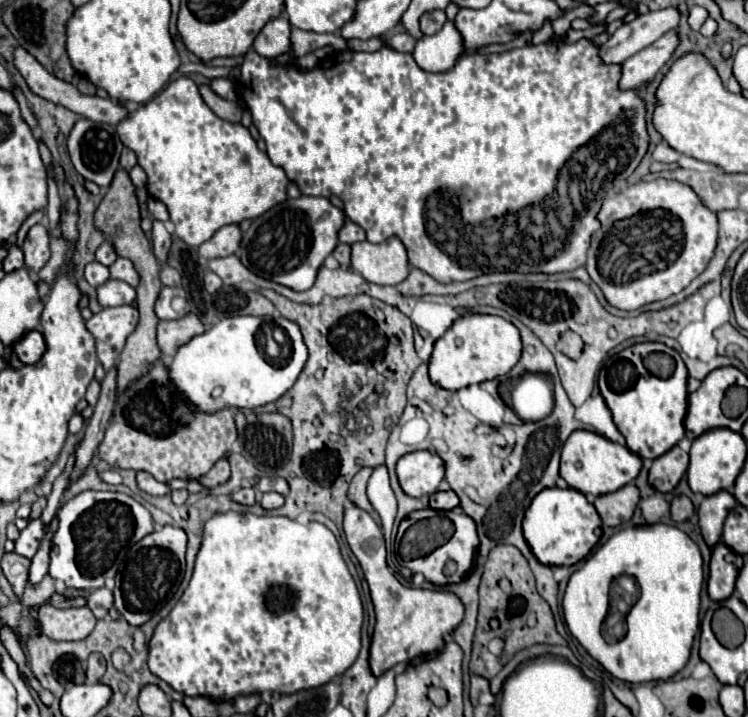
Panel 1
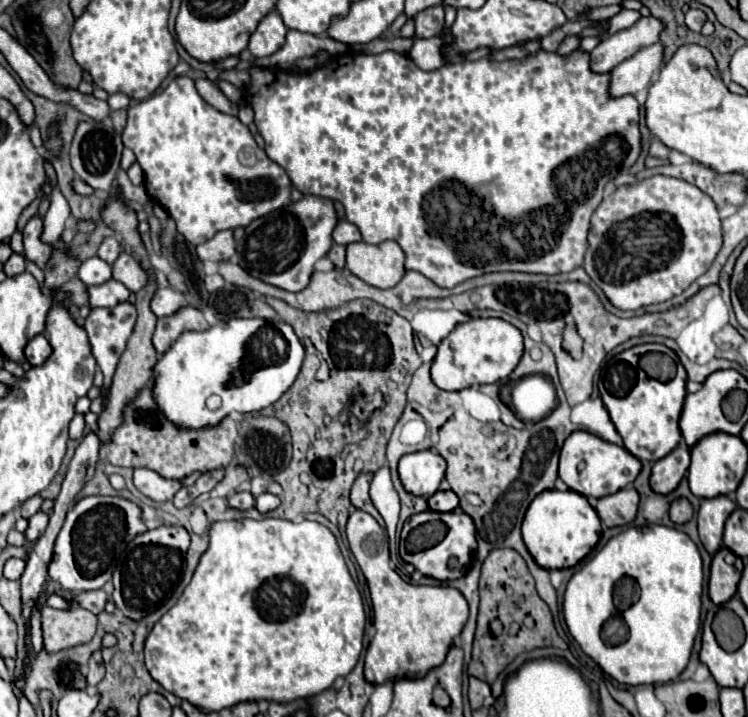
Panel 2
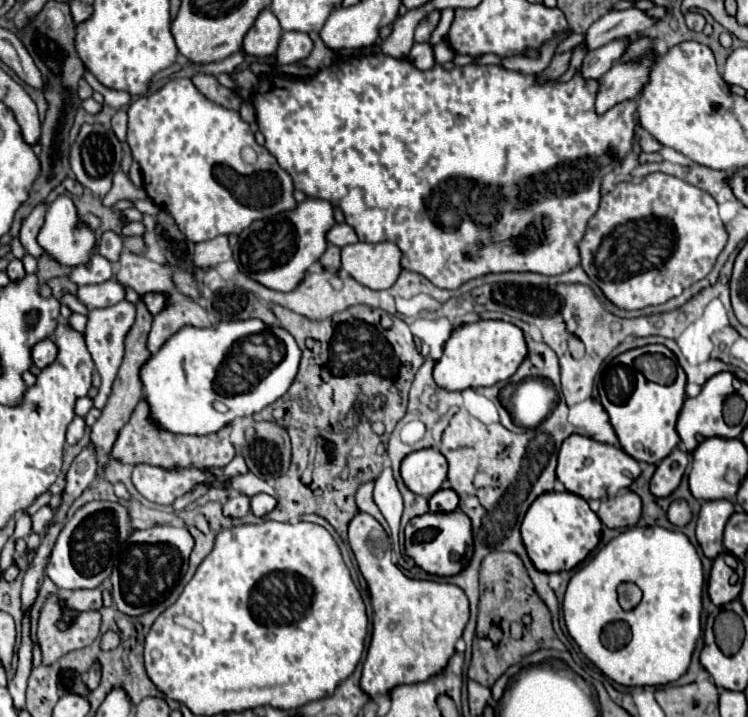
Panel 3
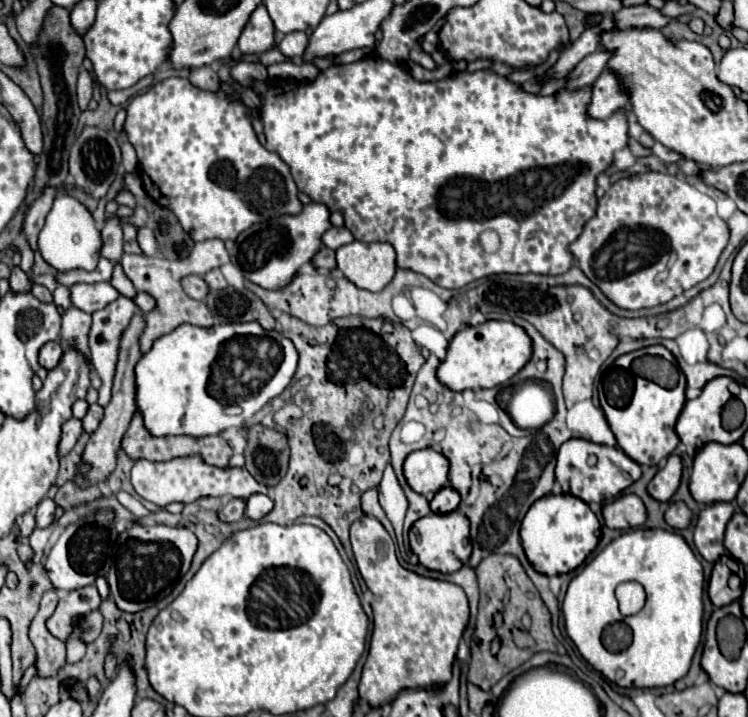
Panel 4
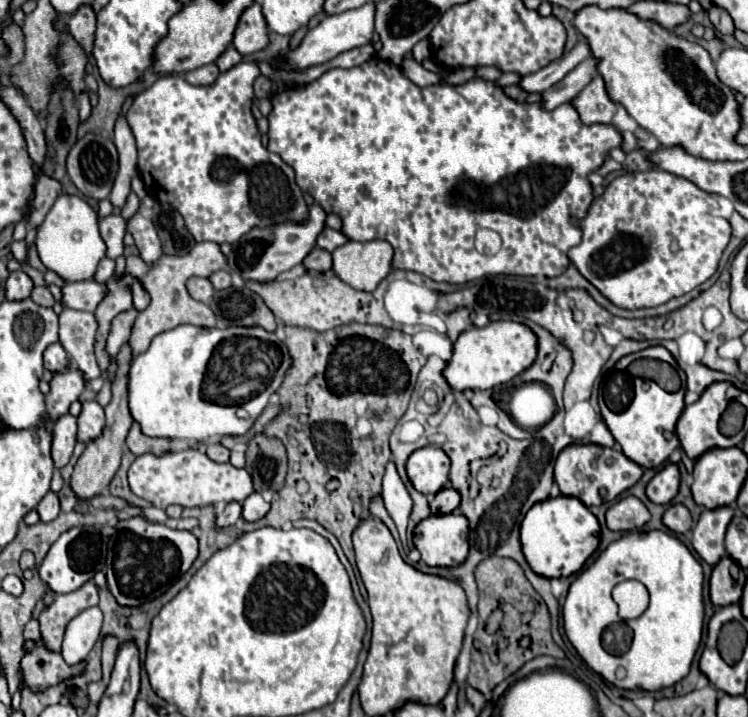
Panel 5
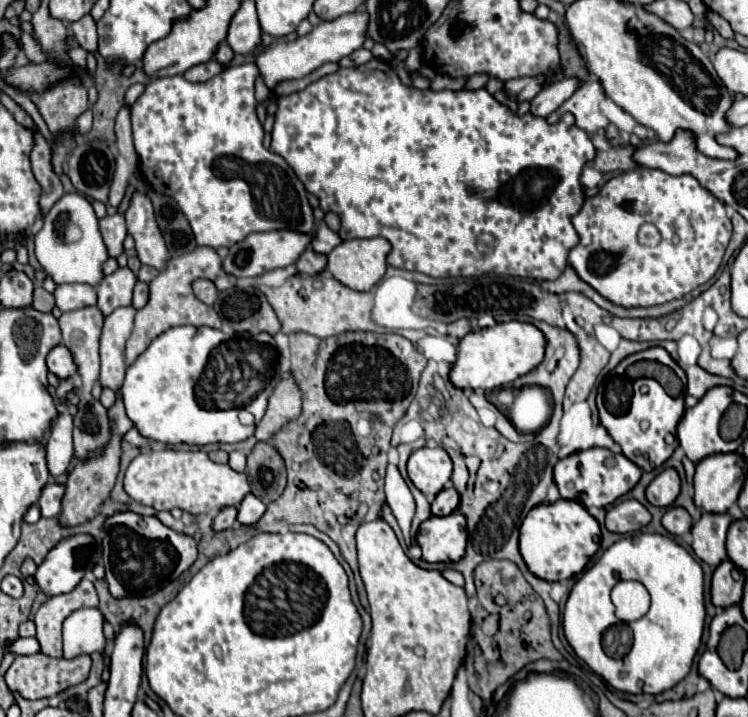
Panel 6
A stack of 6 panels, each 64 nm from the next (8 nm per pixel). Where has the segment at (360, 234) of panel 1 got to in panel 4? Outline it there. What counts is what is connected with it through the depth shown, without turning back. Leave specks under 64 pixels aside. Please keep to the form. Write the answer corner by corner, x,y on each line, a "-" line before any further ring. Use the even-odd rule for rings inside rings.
342,226
342,228
330,228
330,230
326,230
324,232
324,236
322,236
322,244
326,246
326,248
332,248
332,250
336,250
336,248
340,248
340,246
344,246
344,244
350,244
354,240
354,236

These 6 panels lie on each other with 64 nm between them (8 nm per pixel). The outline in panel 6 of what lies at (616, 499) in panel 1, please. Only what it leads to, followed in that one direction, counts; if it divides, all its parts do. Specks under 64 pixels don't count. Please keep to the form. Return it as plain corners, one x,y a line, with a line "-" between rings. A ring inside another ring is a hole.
624,500
608,510
606,528
616,534
628,534
648,526
650,520
650,512
638,500

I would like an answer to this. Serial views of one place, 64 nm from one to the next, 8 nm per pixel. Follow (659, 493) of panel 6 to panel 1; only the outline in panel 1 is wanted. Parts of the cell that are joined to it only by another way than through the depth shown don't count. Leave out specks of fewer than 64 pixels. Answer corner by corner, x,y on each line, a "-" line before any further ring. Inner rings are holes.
674,446
664,456
656,458
650,468
650,484
658,492
672,492
688,468
688,452

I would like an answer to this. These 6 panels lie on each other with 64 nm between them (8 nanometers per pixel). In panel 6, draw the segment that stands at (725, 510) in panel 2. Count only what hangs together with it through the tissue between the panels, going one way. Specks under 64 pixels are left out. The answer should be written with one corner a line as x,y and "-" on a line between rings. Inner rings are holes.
704,514
692,526
692,550
708,566
718,566
726,556
726,532
730,526
728,514

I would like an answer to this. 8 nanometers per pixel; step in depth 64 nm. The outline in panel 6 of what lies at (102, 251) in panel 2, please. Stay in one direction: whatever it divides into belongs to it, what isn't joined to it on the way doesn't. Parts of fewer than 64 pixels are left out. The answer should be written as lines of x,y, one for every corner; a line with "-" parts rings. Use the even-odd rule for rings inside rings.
114,214
114,216
104,216
100,220
100,232
102,232
102,238
106,242
106,248
108,248
108,254
110,256
118,256
122,254
122,242
126,238
126,220
122,214

